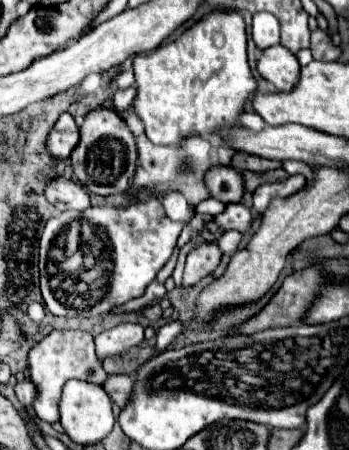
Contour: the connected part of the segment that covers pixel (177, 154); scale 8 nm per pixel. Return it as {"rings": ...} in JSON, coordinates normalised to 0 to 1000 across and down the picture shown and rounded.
{"rings":[[[401,298],[390,307],[395,320],[395,347],[401,347],[401,364],[390,373],[390,391],[384,391],[384,409],[378,418],[436,418],[447,413],[447,422],[476,422],[476,418],[499,418],[510,427],[521,427],[539,444],[539,453],[556,462],[567,449],[596,440],[596,422],[579,409],[585,382],[602,369],[596,356],[596,333],[602,333],[602,316],[579,302],[550,302],[539,311],[521,316],[521,324],[447,324],[436,320],[413,298]]]}

